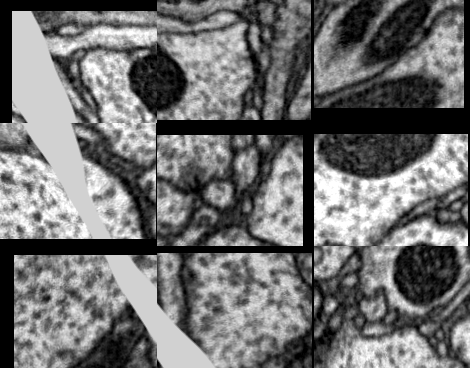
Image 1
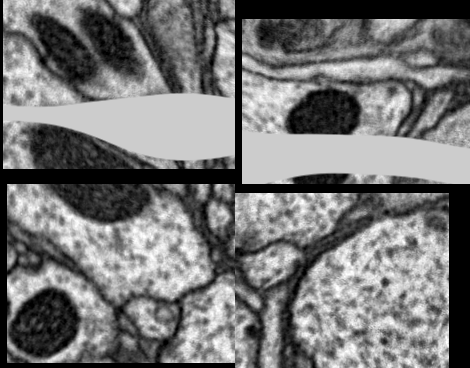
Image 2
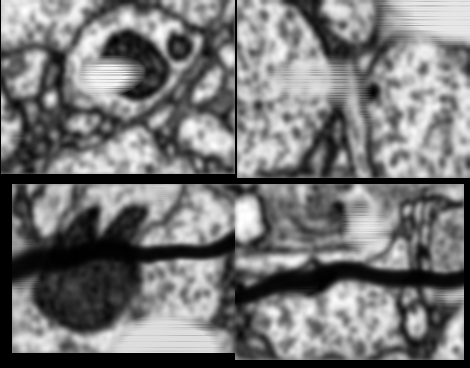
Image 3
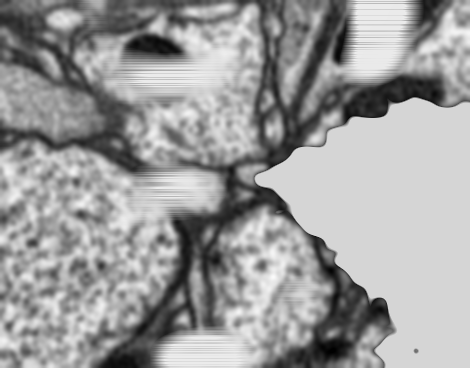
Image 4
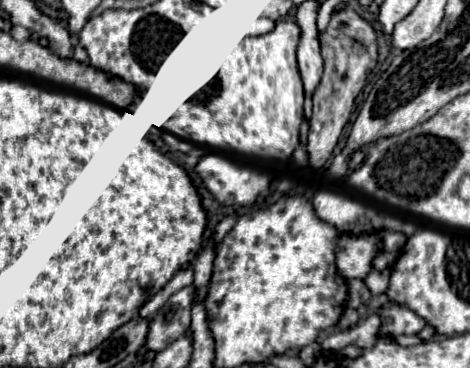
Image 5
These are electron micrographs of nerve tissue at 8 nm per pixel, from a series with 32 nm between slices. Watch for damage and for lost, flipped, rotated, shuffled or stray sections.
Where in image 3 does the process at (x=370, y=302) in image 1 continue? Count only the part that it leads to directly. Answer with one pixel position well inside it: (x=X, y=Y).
(x=81, y=124)

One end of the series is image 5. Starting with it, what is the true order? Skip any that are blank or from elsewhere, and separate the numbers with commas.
5, 4, 3, 2, 1

